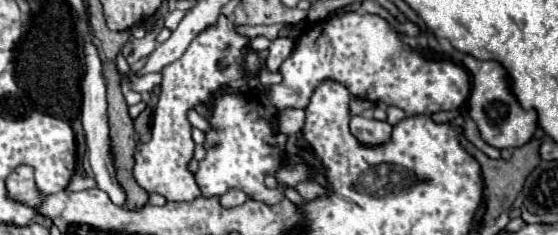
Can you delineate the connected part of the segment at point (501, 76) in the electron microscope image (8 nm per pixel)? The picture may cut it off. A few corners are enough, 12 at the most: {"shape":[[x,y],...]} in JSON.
{"shape":[[466,55],[468,113],[482,139],[522,147],[538,113],[522,109],[498,61]]}

